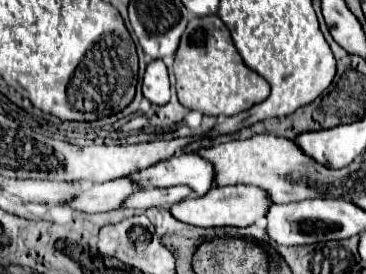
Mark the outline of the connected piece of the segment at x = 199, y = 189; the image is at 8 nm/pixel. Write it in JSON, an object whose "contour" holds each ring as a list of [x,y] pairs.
{"contour":[[[177,152],[173,158],[163,160],[147,170],[131,174],[133,180],[137,180],[143,188],[147,186],[159,186],[159,188],[169,188],[169,186],[179,186],[185,184],[197,192],[197,196],[205,196],[213,186],[215,170],[211,162],[205,162],[199,154],[185,154]]]}

